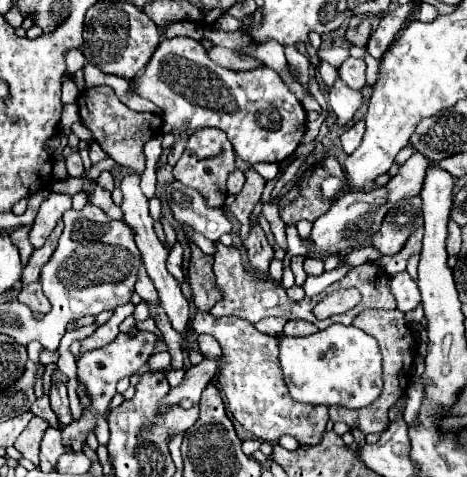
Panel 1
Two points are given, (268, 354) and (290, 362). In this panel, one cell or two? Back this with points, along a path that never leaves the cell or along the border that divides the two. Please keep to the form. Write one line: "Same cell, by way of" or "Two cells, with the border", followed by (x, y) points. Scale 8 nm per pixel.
Two cells, with the border (279, 337), (279, 362), (281, 363), (284, 381), (289, 389), (291, 398), (298, 403), (328, 407)

